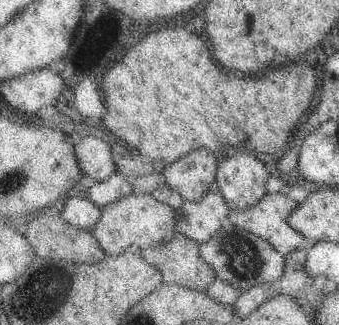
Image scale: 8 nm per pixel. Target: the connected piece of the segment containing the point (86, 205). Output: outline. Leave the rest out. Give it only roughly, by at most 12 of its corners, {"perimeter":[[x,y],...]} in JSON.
{"perimeter":[[89,196],[71,197],[61,213],[94,232],[104,209]]}

